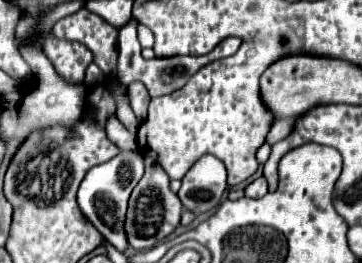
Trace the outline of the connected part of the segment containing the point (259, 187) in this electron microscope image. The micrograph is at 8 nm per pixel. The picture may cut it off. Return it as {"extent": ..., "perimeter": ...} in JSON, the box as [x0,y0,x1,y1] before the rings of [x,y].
{"extent":[245,176,267,198],"perimeter":[[[261,176],[257,180],[253,180],[247,188],[245,188],[245,196],[247,198],[263,198],[267,194],[267,180]]]}

